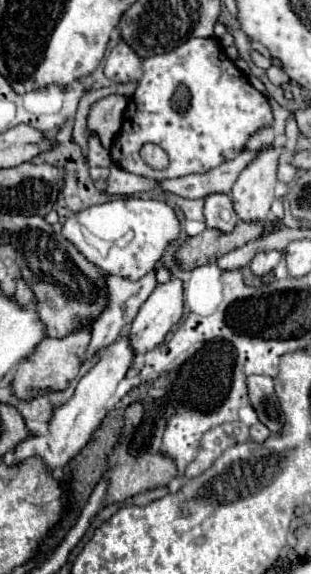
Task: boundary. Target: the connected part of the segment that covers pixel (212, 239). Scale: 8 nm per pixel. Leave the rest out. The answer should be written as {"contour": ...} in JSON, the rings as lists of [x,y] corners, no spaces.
{"contour":[[[238,222],[234,232],[230,234],[220,234],[218,230],[206,228],[200,236],[188,238],[178,250],[176,250],[176,260],[180,268],[192,270],[210,262],[216,262],[222,254],[228,254],[240,246],[244,246],[250,240],[256,240],[262,236],[264,226],[262,224],[248,224],[248,222]]]}

